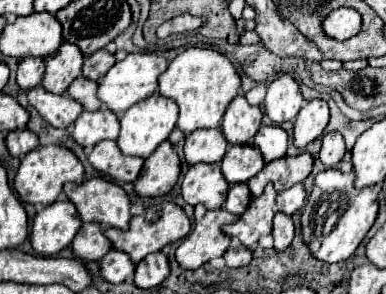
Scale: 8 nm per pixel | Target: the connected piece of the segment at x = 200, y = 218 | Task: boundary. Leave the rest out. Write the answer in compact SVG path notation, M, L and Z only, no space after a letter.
M204 205L194 207L194 227L190 235L176 249L176 261L182 269L198 269L212 257L224 255L230 245L230 237L222 233L224 223L238 221L236 215L226 209L206 211Z

